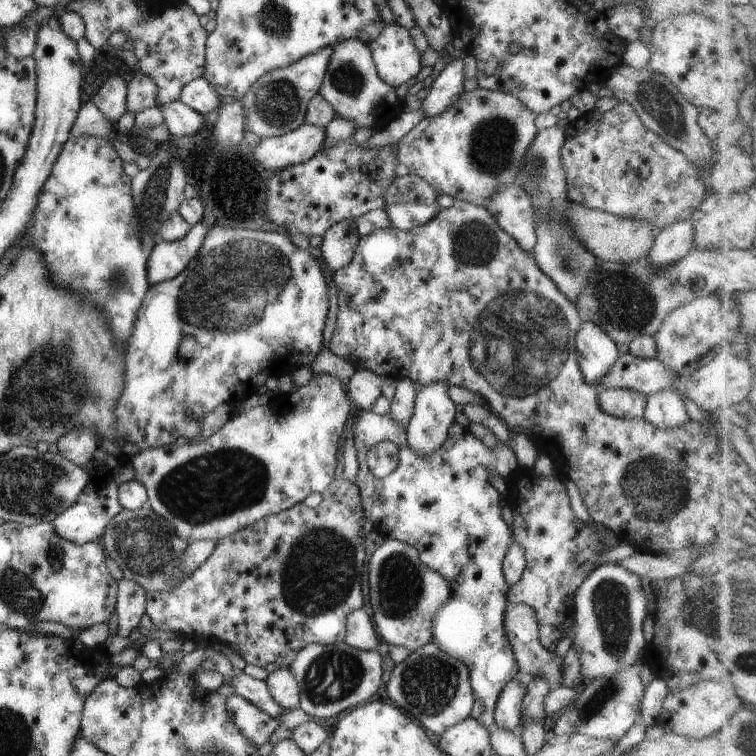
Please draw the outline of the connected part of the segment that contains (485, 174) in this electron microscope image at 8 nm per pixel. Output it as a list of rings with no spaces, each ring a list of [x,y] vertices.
[[[477,87],[464,92],[458,102],[452,103],[438,116],[424,117],[398,142],[399,162],[410,169],[410,174],[423,178],[438,194],[448,194],[455,200],[463,200],[483,206],[500,185],[515,182],[523,163],[524,153],[539,131],[534,125],[534,114],[520,100],[508,93],[489,91]]]

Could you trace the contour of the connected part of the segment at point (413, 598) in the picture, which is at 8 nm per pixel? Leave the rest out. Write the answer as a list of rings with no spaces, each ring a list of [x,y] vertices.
[[[385,539],[384,542],[371,554],[368,559],[369,589],[372,618],[377,635],[389,645],[406,647],[416,650],[433,640],[433,618],[436,611],[444,606],[450,598],[451,586],[448,579],[438,571],[429,569],[419,557],[418,549],[404,541]]]

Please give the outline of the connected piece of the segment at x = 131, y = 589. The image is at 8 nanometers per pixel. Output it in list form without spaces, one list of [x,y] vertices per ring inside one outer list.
[[[128,579],[119,580],[117,590],[118,627],[115,636],[129,637],[134,628],[139,628],[145,613],[146,591]]]

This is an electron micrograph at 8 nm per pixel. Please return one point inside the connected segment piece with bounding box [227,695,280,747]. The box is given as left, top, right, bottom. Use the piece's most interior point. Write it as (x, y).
(257, 726)

